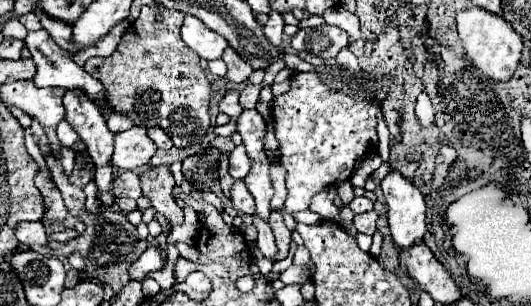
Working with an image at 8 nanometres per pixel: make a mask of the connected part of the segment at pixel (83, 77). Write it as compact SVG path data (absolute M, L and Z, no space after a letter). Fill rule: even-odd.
M46 30L30 32L26 36L26 46L36 64L36 74L32 78L36 86L84 88L84 92L88 92L88 98L92 100L104 98L102 84L88 72L84 72L84 68L72 60L72 54L62 50L48 36Z

